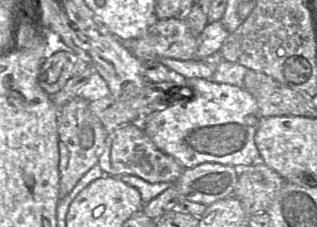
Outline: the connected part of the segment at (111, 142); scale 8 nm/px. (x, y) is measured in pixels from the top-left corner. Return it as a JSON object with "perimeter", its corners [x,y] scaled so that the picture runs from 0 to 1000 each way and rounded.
{"perimeter":[[[401,542],[341,586],[309,718],[334,771],[423,771],[470,806],[549,806],[584,744],[555,700],[508,665],[486,634],[442,542]]]}

